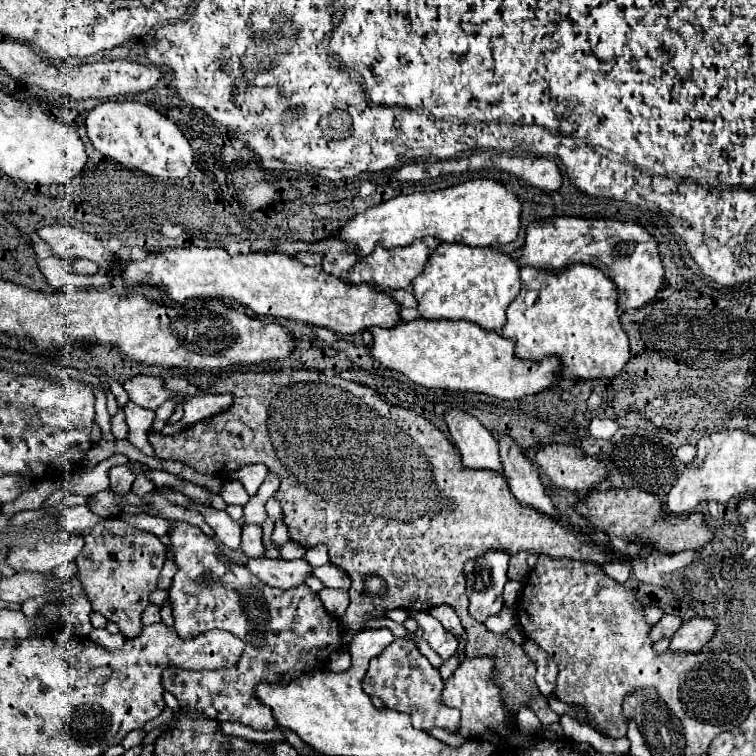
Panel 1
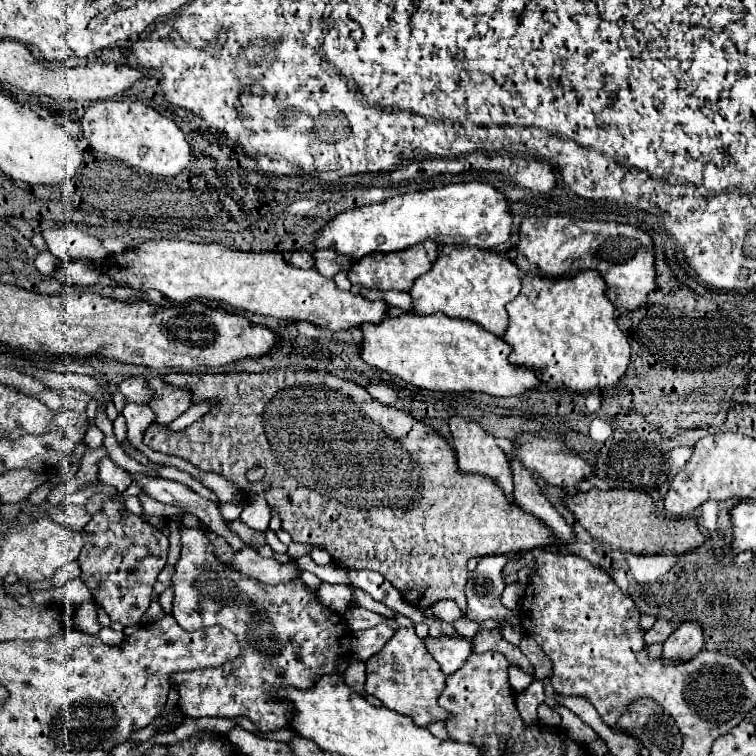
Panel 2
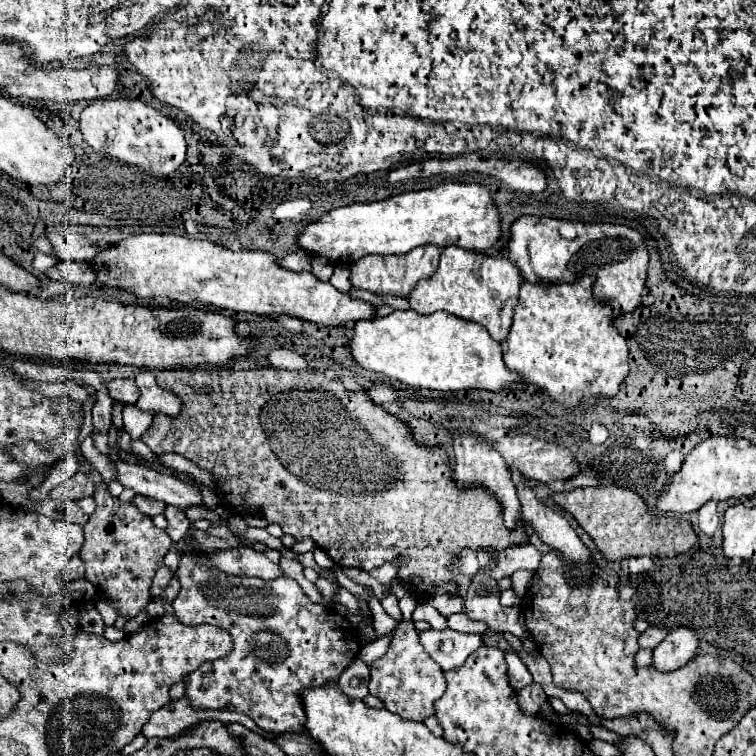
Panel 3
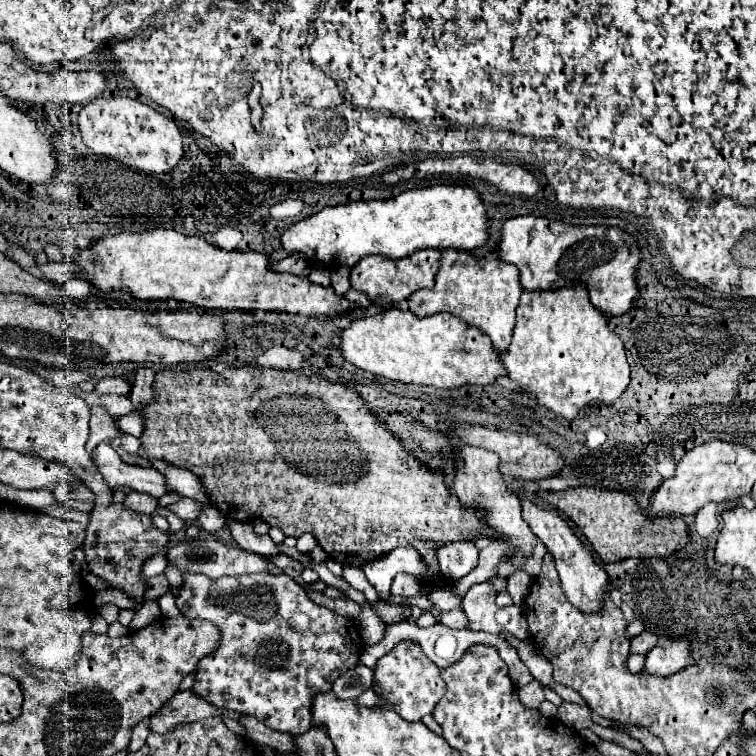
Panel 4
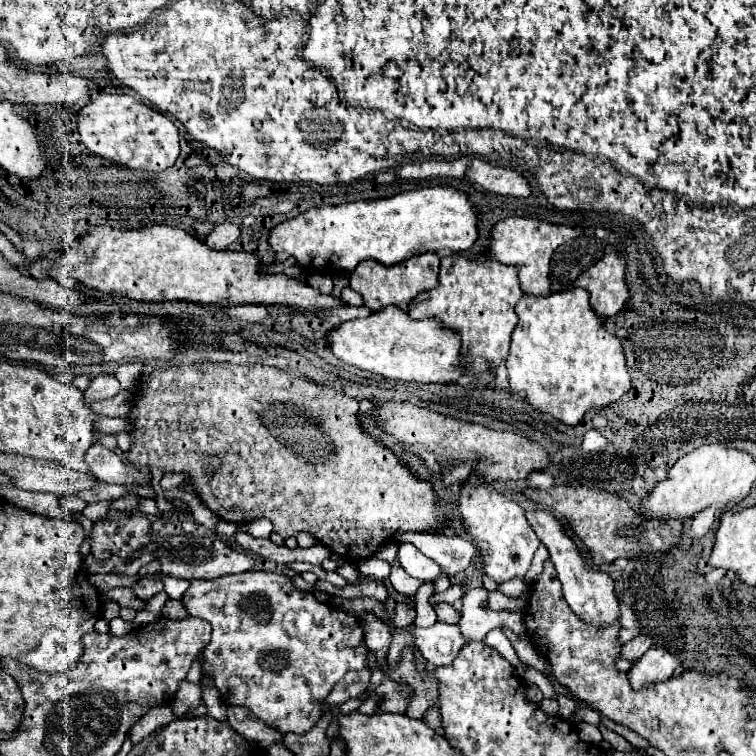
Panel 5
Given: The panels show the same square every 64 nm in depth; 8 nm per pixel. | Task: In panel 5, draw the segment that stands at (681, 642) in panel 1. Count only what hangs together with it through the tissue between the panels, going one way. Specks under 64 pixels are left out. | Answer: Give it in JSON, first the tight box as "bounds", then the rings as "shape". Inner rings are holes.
{"bounds":[628,648,680,690],"shape":[[[650,648],[640,660],[628,670],[628,682],[634,690],[648,688],[656,682],[664,682],[680,666],[680,658],[670,654],[666,648]]]}

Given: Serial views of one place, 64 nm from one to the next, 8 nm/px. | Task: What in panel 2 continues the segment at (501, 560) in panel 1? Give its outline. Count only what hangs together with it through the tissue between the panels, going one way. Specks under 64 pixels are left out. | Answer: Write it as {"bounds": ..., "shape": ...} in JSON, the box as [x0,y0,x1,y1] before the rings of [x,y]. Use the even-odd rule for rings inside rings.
{"bounds":[466,556,520,628],"shape":[[[482,556],[476,570],[470,572],[466,586],[466,618],[476,622],[494,620],[500,628],[520,626],[518,610],[508,610],[500,604],[500,594],[504,590],[500,570],[504,568],[506,560],[506,556]]]}

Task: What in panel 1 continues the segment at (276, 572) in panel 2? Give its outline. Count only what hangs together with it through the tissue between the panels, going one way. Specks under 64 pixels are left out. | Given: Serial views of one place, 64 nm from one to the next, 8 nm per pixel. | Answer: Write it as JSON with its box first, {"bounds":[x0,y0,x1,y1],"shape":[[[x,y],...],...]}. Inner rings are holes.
{"bounds":[244,558,312,590],"shape":[[[246,558],[244,566],[260,578],[264,584],[288,590],[304,584],[304,578],[312,574],[312,566],[306,560],[270,560],[270,558]]]}

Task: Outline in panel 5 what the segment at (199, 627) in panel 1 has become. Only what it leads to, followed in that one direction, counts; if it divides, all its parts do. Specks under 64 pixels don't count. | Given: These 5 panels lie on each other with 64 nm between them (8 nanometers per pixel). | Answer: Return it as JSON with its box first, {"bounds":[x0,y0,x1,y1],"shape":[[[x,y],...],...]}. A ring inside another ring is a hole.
{"bounds":[182,570,368,734],"shape":[[[248,570],[248,572],[240,572],[240,574],[226,574],[224,578],[216,578],[216,582],[190,582],[190,588],[186,590],[186,594],[182,596],[182,604],[186,606],[186,610],[190,612],[190,616],[202,618],[206,622],[212,624],[212,640],[204,650],[204,660],[202,660],[202,668],[204,674],[210,676],[216,684],[216,688],[220,690],[220,696],[224,702],[228,704],[236,704],[236,706],[246,706],[248,710],[252,710],[264,724],[272,726],[274,730],[280,732],[296,732],[296,734],[306,734],[308,730],[312,730],[324,716],[324,700],[330,694],[330,690],[334,688],[334,684],[338,680],[344,678],[346,672],[350,670],[362,670],[368,666],[368,646],[364,640],[364,628],[360,624],[360,618],[356,618],[354,614],[348,614],[328,602],[318,602],[314,598],[312,592],[304,592],[294,588],[294,584],[290,582],[290,578],[280,576],[276,572],[264,572],[264,570]]]}

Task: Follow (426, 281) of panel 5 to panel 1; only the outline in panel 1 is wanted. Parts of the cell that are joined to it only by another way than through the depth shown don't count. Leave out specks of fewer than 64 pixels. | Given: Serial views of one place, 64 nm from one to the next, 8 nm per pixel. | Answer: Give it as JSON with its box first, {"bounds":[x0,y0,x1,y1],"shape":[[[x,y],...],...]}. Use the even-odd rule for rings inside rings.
{"bounds":[348,238,440,290],"shape":[[[420,238],[410,246],[404,248],[376,248],[372,254],[358,258],[358,262],[350,268],[348,272],[348,282],[350,284],[370,284],[380,290],[398,290],[398,288],[408,288],[416,276],[424,272],[424,266],[430,258],[430,254],[438,248],[440,240],[438,238]]]}

